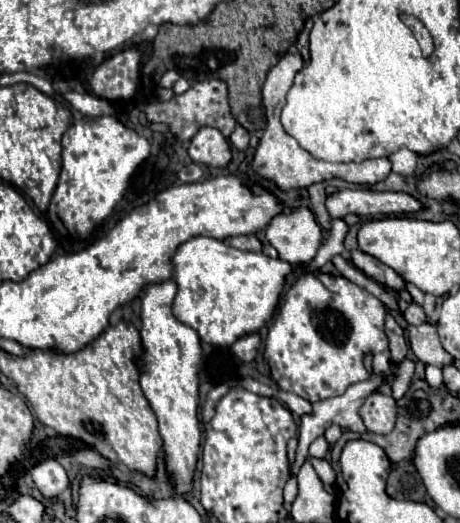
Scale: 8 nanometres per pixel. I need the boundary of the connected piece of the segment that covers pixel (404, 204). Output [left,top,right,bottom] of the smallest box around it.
[327,190,423,218]

